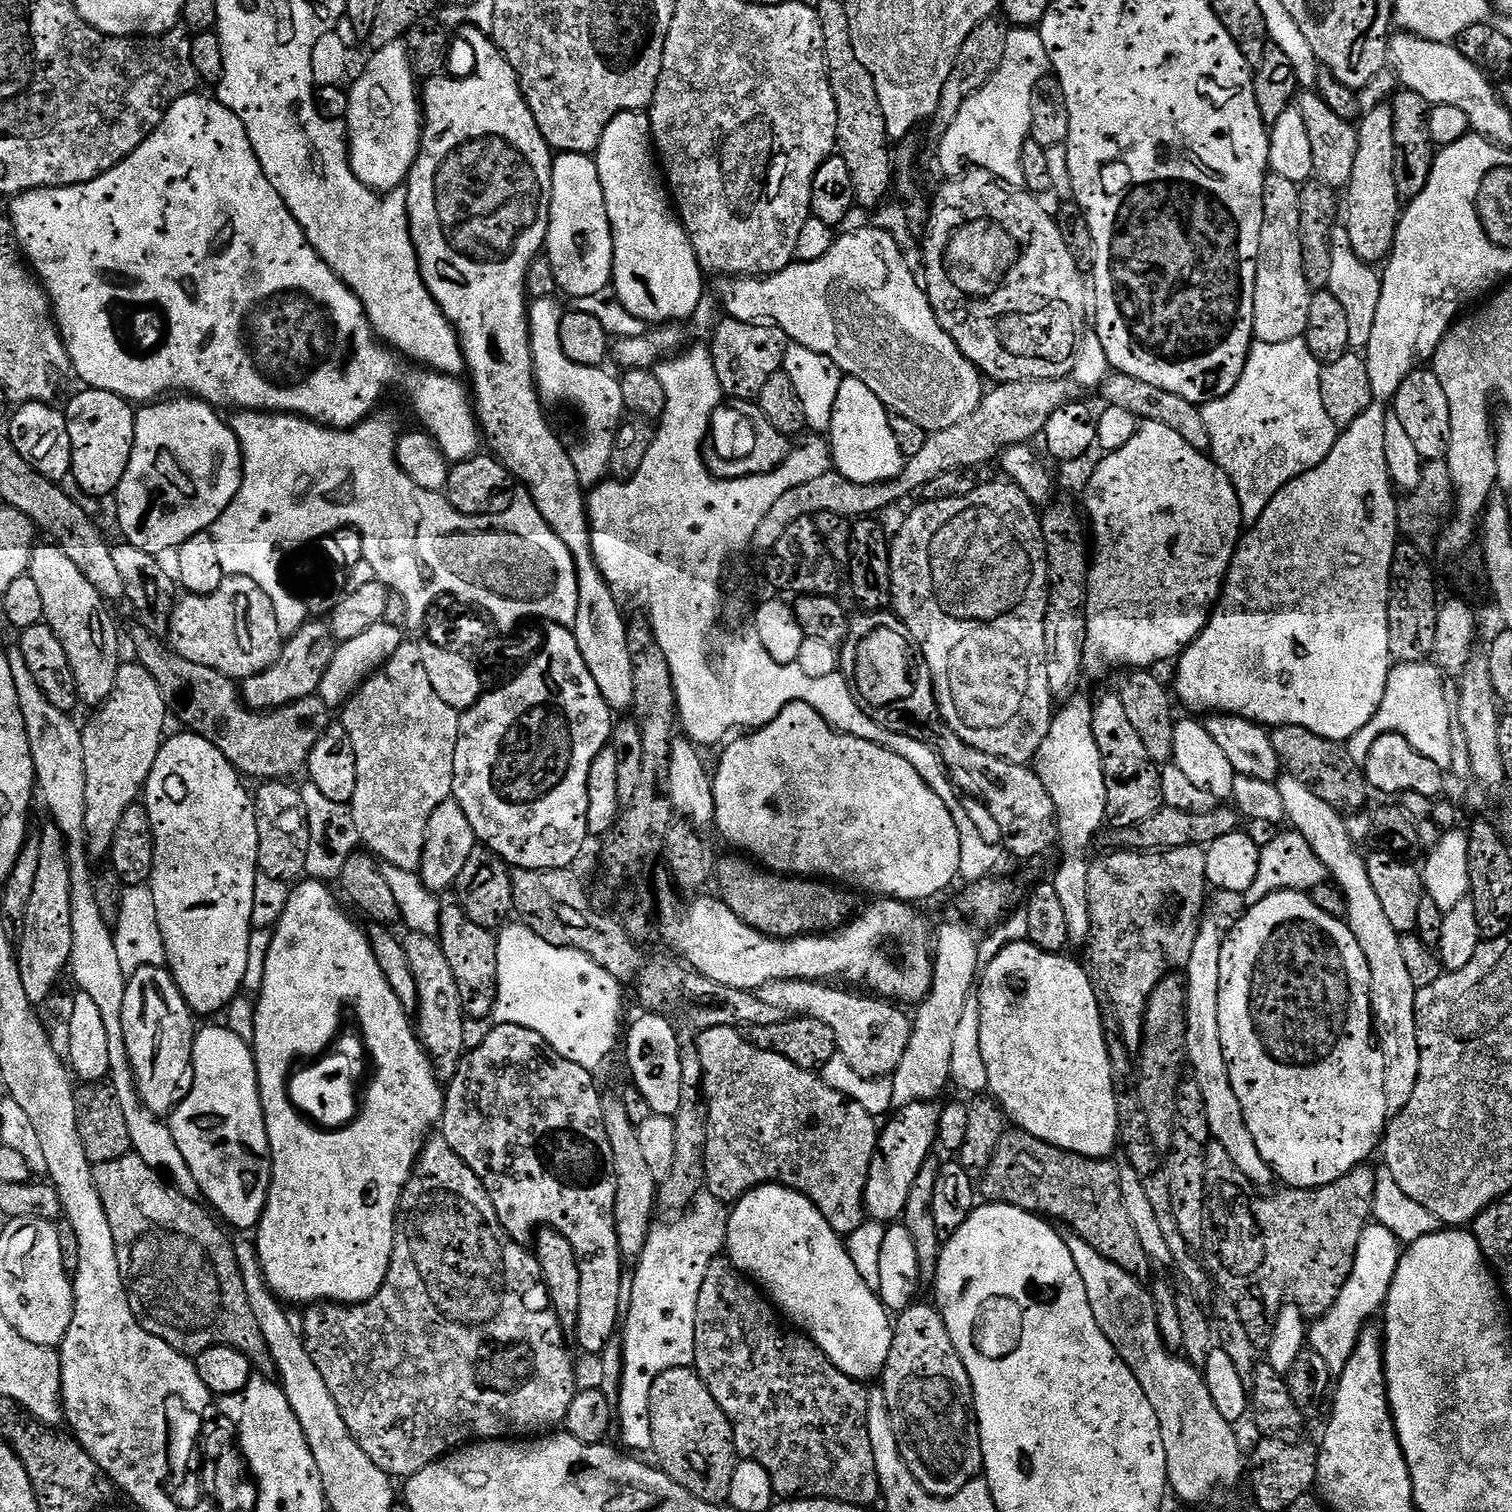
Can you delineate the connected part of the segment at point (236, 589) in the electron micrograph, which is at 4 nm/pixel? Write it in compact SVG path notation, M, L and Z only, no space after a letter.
M225 576L222 586L214 590L214 594L205 596L181 595L175 601L170 612L170 647L182 658L190 662L198 662L202 666L210 666L210 670L218 670L234 681L243 682L246 678L257 676L266 670L278 658L282 647L280 636L281 617L274 610L270 598L253 582L251 578L241 576Z

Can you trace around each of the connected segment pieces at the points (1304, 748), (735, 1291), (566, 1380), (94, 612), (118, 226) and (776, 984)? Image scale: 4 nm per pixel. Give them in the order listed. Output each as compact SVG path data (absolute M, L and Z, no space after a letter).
M1302 726L1273 728L1270 735L1274 754L1278 754L1280 759L1281 769L1287 775L1298 778L1298 782L1302 782L1306 790L1318 794L1322 802L1326 802L1337 810L1363 806L1364 799L1370 795L1370 789L1365 781L1361 765L1357 761L1356 764L1352 761L1353 753L1343 743L1322 738Z
M717 1258L713 1260L712 1265L706 1270L706 1276L702 1278L702 1290L698 1290L698 1306L696 1307L696 1321L694 1322L694 1365L696 1373L702 1378L702 1382L706 1386L706 1390L710 1390L710 1394L714 1398L714 1402L726 1414L726 1418L732 1427L734 1434L734 1446L736 1447L736 1455L740 1460L753 1460L758 1462L758 1466L762 1466L762 1470L766 1470L766 1474L770 1474L770 1482L772 1483L773 1493L781 1501L785 1500L833 1500L834 1502L842 1502L843 1504L853 1504L862 1510L868 1510L872 1503L880 1500L880 1483L878 1482L878 1470L874 1470L874 1450L870 1447L870 1434L866 1430L866 1410L868 1409L868 1388L859 1380L851 1380L846 1374L842 1374L842 1370L838 1370L838 1366L834 1366L834 1362L830 1362L830 1358L826 1358L826 1354L810 1339L804 1335L803 1331L793 1330L791 1327L783 1328L780 1325L781 1317L778 1315L777 1309L766 1299L765 1293L753 1281L745 1278L741 1273L737 1272L736 1267L732 1265L731 1260L727 1258Z
M432 1134L424 1141L424 1147L420 1149L419 1157L416 1161L416 1167L412 1169L412 1176L408 1179L407 1186L404 1187L404 1193L400 1196L400 1206L396 1210L396 1233L394 1234L394 1250L390 1258L390 1266L388 1273L384 1279L384 1284L378 1290L378 1294L374 1294L374 1298L365 1300L363 1304L337 1304L335 1302L317 1302L307 1309L308 1312L304 1316L304 1328L302 1324L302 1335L304 1345L310 1354L310 1359L314 1362L314 1366L318 1366L318 1371L322 1374L322 1379L326 1381L326 1387L330 1389L330 1394L334 1398L334 1402L338 1402L338 1410L342 1410L342 1418L346 1422L346 1426L350 1430L350 1434L360 1443L362 1450L366 1450L366 1454L370 1458L370 1462L374 1462L374 1466L378 1466L390 1478L407 1478L418 1474L418 1470L422 1470L426 1466L435 1464L441 1456L448 1455L449 1452L466 1444L479 1442L481 1440L503 1440L505 1438L532 1438L537 1434L547 1433L549 1430L555 1429L557 1426L563 1425L566 1414L570 1410L570 1402L574 1402L578 1391L576 1385L576 1372L572 1369L572 1360L568 1357L568 1348L564 1345L566 1333L561 1328L555 1312L540 1308L532 1308L532 1304L528 1301L528 1295L535 1290L536 1284L541 1283L540 1264L536 1260L535 1255L531 1251L526 1250L525 1245L514 1242L506 1234L506 1230L502 1226L502 1222L498 1222L498 1214L494 1210L494 1206L490 1202L490 1198L486 1194L486 1190L482 1186L482 1182L474 1174L474 1170L470 1170L470 1166L466 1166L466 1162L462 1162L462 1158L458 1158L458 1154L454 1154L454 1150L450 1150L450 1142L444 1140L443 1135Z
M51 542L41 543L32 549L27 576L34 578L42 594L43 623L58 634L58 642L66 649L66 658L70 658L70 670L74 670L76 698L81 705L103 704L112 693L114 678L122 663L120 657L120 636L116 633L116 624L108 613L109 605L100 591L90 586L90 578L66 558L66 554Z
M193 94L175 100L168 107L168 112L162 118L160 125L148 135L146 142L142 142L142 146L138 146L138 150L131 152L123 162L118 166L114 166L106 174L102 174L85 184L75 184L74 186L66 186L65 188L31 188L29 192L22 192L19 196L11 197L10 204L12 204L12 212L10 211L10 219L12 222L12 231L16 234L16 243L20 245L21 253L30 261L30 267L36 279L44 285L44 290L52 302L52 310L56 317L56 326L60 330L60 337L64 340L64 345L68 351L68 363L71 371L73 373L77 372L80 375L80 380L84 383L81 385L88 388L106 390L110 394L118 394L122 399L129 402L137 402L136 400L144 400L140 402L152 402L157 398L163 397L165 394L175 393L172 392L175 388L185 388L188 391L185 393L191 394L197 400L204 400L206 403L220 410L228 408L227 410L243 410L245 412L291 414L315 420L317 424L323 424L337 430L354 428L377 411L376 403L379 402L380 395L400 376L401 361L387 347L382 346L381 341L372 330L372 323L369 322L367 316L364 314L362 302L345 286L342 278L338 274L334 274L334 270L330 270L330 266L326 266L326 262L320 259L320 256L314 250L314 246L310 246L310 242L306 238L302 226L298 226L298 222L292 217L290 210L282 202L278 190L274 190L274 186L270 186L270 182L264 177L262 166L250 146L250 138L246 134L246 126L242 126L238 114L234 114L226 105L220 103L219 99L212 97L211 100L208 96L200 95Z
M771 979L763 983L754 991L756 997L770 1006L777 1007L788 1016L799 1016L822 1022L832 1031L836 1043L837 1053L852 1070L864 1079L878 1080L878 1077L887 1077L895 1071L900 1063L902 1054L905 1053L912 1033L911 1019L902 1012L901 1007L877 996L858 996L852 992L836 990L834 986L810 980Z

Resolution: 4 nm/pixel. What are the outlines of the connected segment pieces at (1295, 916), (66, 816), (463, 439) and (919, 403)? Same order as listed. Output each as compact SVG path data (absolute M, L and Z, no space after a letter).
M1275 892L1275 893L1274 893L1274 894L1270 894L1270 895L1269 895L1269 896L1267 896L1267 897L1266 897L1266 898L1262 898L1262 902L1258 902L1258 903L1257 903L1257 904L1253 904L1253 905L1251 905L1251 907L1249 907L1249 908L1248 908L1248 909L1247 909L1247 911L1245 911L1245 913L1244 913L1244 915L1243 915L1243 916L1241 916L1241 918L1240 918L1240 920L1239 920L1239 922L1237 922L1237 924L1235 924L1235 926L1233 926L1233 927L1232 927L1232 929L1230 929L1230 931L1229 931L1229 932L1228 932L1228 933L1227 933L1227 936L1226 936L1226 939L1225 939L1225 942L1224 942L1224 945L1223 945L1223 946L1222 946L1222 964L1221 964L1221 965L1220 965L1220 966L1218 966L1218 1034L1219 1034L1219 1035L1220 1035L1220 1042L1221 1042L1221 1044L1222 1044L1222 1054L1223 1054L1223 1055L1224 1055L1224 1057L1225 1057L1225 1058L1226 1058L1226 1066L1227 1066L1227 1067L1228 1067L1228 1073L1229 1073L1229 1074L1230 1074L1230 1086L1234 1086L1234 1095L1235 1095L1235 1096L1236 1096L1236 1097L1238 1097L1238 1106L1242 1106L1242 1114L1243 1114L1243 1115L1244 1115L1244 1117L1245 1117L1245 1118L1246 1118L1246 1126L1250 1126L1250 1134L1251 1134L1251 1135L1252 1135L1252 1137L1253 1137L1253 1138L1254 1138L1254 1146L1258 1146L1258 1154L1262 1154L1262 1158L1263 1158L1263 1159L1264 1159L1264 1160L1265 1160L1265 1162L1267 1162L1267 1163L1268 1163L1268 1166L1269 1166L1269 1168L1271 1168L1271 1169L1272 1169L1272 1171L1273 1171L1273 1173L1275 1173L1275 1175L1276 1175L1276 1176L1277 1176L1277 1177L1279 1177L1279 1179L1280 1179L1280 1176L1281 1176L1281 1178L1282 1178L1282 1179L1284 1179L1284 1181L1283 1181L1283 1183L1284 1183L1284 1184L1285 1184L1285 1185L1287 1185L1287 1187L1290 1187L1290 1188L1321 1188L1321 1187L1322 1187L1322 1186L1326 1186L1326 1185L1327 1185L1327 1184L1333 1184L1333 1183L1334 1183L1334 1182L1335 1182L1335 1180L1337 1180L1337 1179L1338 1179L1338 1178L1342 1178L1342 1177L1343 1177L1343 1176L1344 1176L1344 1175L1346 1175L1346 1174L1347 1174L1347 1173L1348 1173L1348 1172L1349 1172L1349 1170L1351 1170L1351 1168L1354 1168L1354 1167L1357 1167L1357 1166L1360 1166L1360 1165L1363 1165L1363 1164L1364 1164L1364 1163L1365 1163L1365 1161L1364 1161L1364 1159L1366 1159L1366 1158L1367 1158L1367 1156L1368 1156L1368 1155L1370 1155L1370 1154L1371 1154L1371 1152L1372 1152L1372 1151L1374 1151L1374 1150L1375 1150L1375 1148L1376 1148L1376 1151L1377 1151L1377 1148L1378 1148L1378 1145L1379 1145L1379 1144L1380 1144L1380 1143L1381 1143L1381 1140L1382 1140L1382 1137L1383 1137L1383 1135L1384 1135L1384 1130L1385 1130L1385 1127L1386 1127L1386 1125L1387 1125L1387 1123L1388 1123L1388 1121L1389 1121L1389 1119L1390 1119L1390 1113L1389 1113L1389 1110L1388 1110L1388 1107L1387 1107L1387 1106L1386 1106L1386 1090L1385 1090L1385 1089L1384 1089L1384 1059L1383 1059L1383 1058L1382 1058L1382 1054L1381 1054L1381 1053L1380 1053L1380 1049L1379 1049L1379 1047L1378 1047L1378 1044L1377 1044L1377 1041L1376 1041L1376 1040L1375 1040L1375 1039L1374 1039L1374 1021L1373 1021L1373 1019L1372 1019L1372 995L1371 995L1371 994L1370 994L1370 966L1369 966L1369 965L1368 965L1368 963L1367 963L1367 962L1366 962L1366 954L1362 954L1362 946L1358 946L1358 938L1354 938L1354 934L1353 934L1353 933L1352 933L1352 932L1351 932L1351 930L1350 930L1350 929L1349 929L1349 928L1348 928L1348 925L1347 925L1347 923L1345 923L1345 921L1344 921L1344 920L1343 920L1343 919L1341 919L1341 917L1339 917L1339 916L1331 916L1331 915L1330 915L1330 914L1325 914L1325 912L1323 912L1323 911L1322 911L1322 910L1318 910L1318 906L1314 906L1314 902L1313 902L1313 901L1312 901L1312 898L1311 898L1311 895L1308 895L1308 894L1305 894L1305 893L1302 893L1302 892Z
M19 646L8 648L10 674L14 674L14 690L18 690L18 706L22 706L22 722L26 722L26 734L30 738L30 754L34 758L36 792L38 800L48 807L51 823L58 826L64 835L64 846L68 850L70 866L70 894L72 895L73 948L70 950L67 967L79 991L90 994L90 999L102 1014L103 1029L106 1030L106 1047L109 1058L107 1079L122 1106L122 1115L130 1129L132 1152L146 1166L156 1169L170 1181L186 1198L200 1200L200 1187L174 1142L172 1128L161 1117L155 1116L142 1102L136 1089L136 1079L130 1066L130 1054L126 1054L126 1038L122 1030L122 1001L126 998L128 985L126 973L118 963L118 946L113 929L104 921L100 900L96 897L96 884L92 881L92 870L88 866L90 857L86 842L86 762L82 758L82 728L72 721L69 713L58 710L46 702L46 694L38 690L38 682L30 675L26 658L22 658Z
M416 370L416 371L420 372L410 373L409 376L405 378L404 384L406 387L408 387L409 394L412 395L412 408L414 411L416 411L417 418L420 419L419 427L423 429L423 431L426 432L429 436L432 437L436 447L439 448L441 452L443 452L444 457L447 458L450 462L459 462L461 460L468 460L471 456L477 455L479 448L476 447L478 447L479 444L482 444L482 436L481 433L478 431L478 420L477 417L474 415L474 408L473 405L470 403L469 393L466 391L466 388L465 388L466 393L464 393L463 386L459 384L461 381L457 379L457 377L455 376L441 376L440 373L433 372L431 370Z
M860 228L857 232L846 233L845 236L843 234L837 235L836 240L830 246L830 250L826 250L826 254L822 254L822 258L793 262L772 276L728 278L723 283L724 285L720 288L720 300L724 303L725 310L728 311L725 313L731 319L750 322L751 324L771 321L788 335L792 344L800 344L803 348L809 348L818 354L826 354L826 358L833 360L844 376L853 376L862 382L866 382L866 386L870 386L870 390L874 390L874 394L884 403L889 413L897 412L902 414L902 418L910 418L910 422L922 426L924 431L929 434L938 430L946 430L946 426L954 426L954 422L962 422L962 418L974 414L974 410L980 404L980 399L985 394L986 384L982 379L980 369L974 367L967 360L962 354L962 350L958 350L954 338L950 338L950 334L946 334L946 330L942 330L942 326L932 309L932 304L928 300L927 291L918 279L917 273L916 276L912 273L912 268L908 265L908 260L904 257L899 242L890 233L883 232L880 228Z

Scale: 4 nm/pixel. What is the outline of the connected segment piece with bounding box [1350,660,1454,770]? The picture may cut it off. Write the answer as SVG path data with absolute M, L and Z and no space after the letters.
M1410 660L1406 664L1393 663L1388 669L1388 681L1382 702L1370 722L1358 730L1350 741L1353 753L1366 754L1370 746L1382 734L1393 732L1402 734L1418 754L1426 754L1430 762L1439 768L1449 769L1452 762L1452 732L1454 736L1454 720L1450 713L1450 704L1444 698L1446 677L1435 664L1420 660Z

